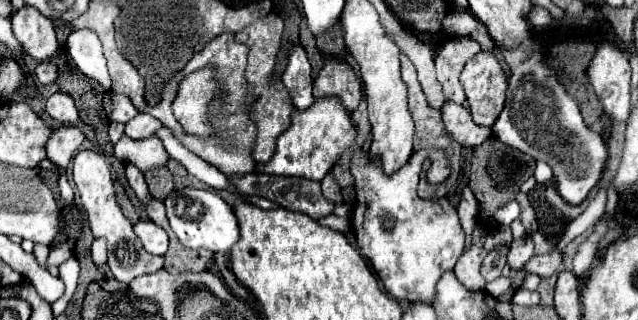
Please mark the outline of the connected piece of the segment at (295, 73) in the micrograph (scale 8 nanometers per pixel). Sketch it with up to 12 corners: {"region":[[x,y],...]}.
{"region":[[300,44],[288,56],[282,80],[298,110],[314,104],[310,62]]}

